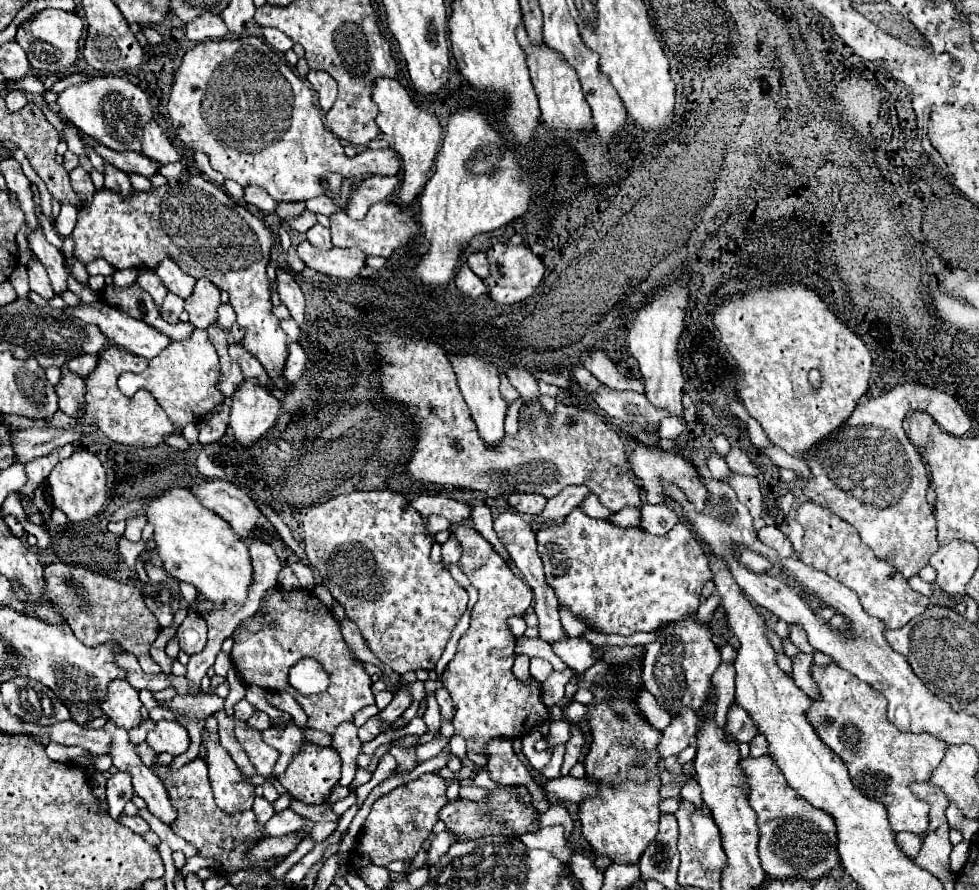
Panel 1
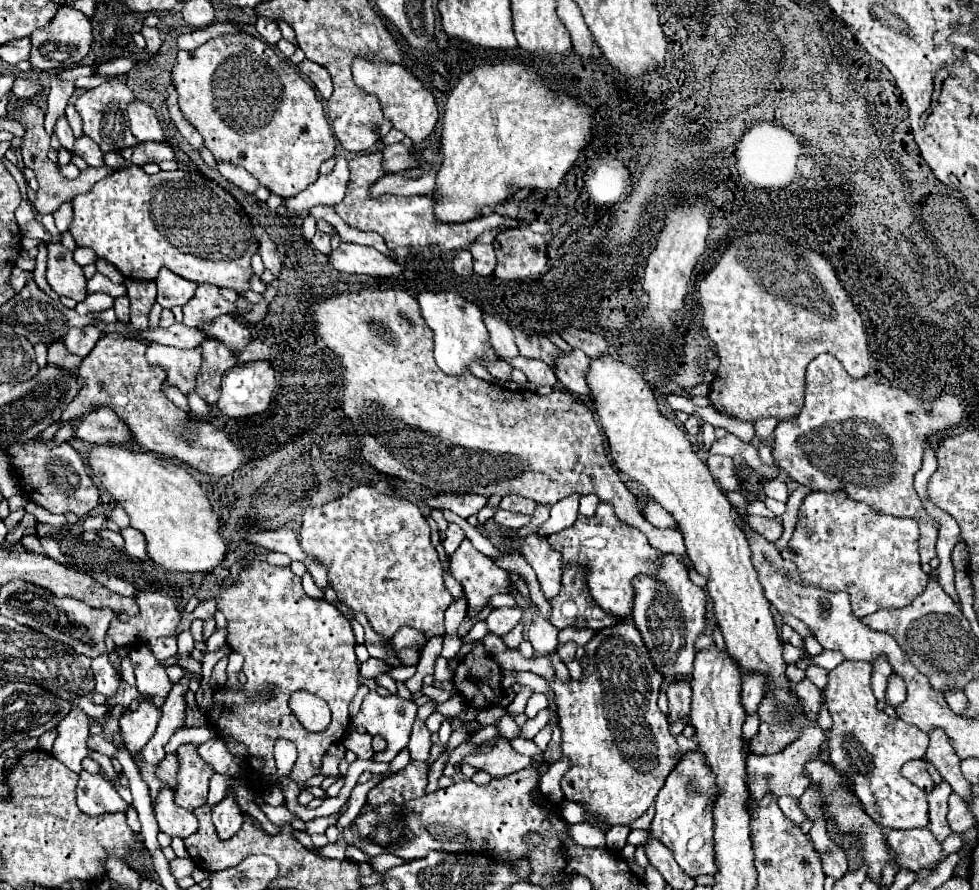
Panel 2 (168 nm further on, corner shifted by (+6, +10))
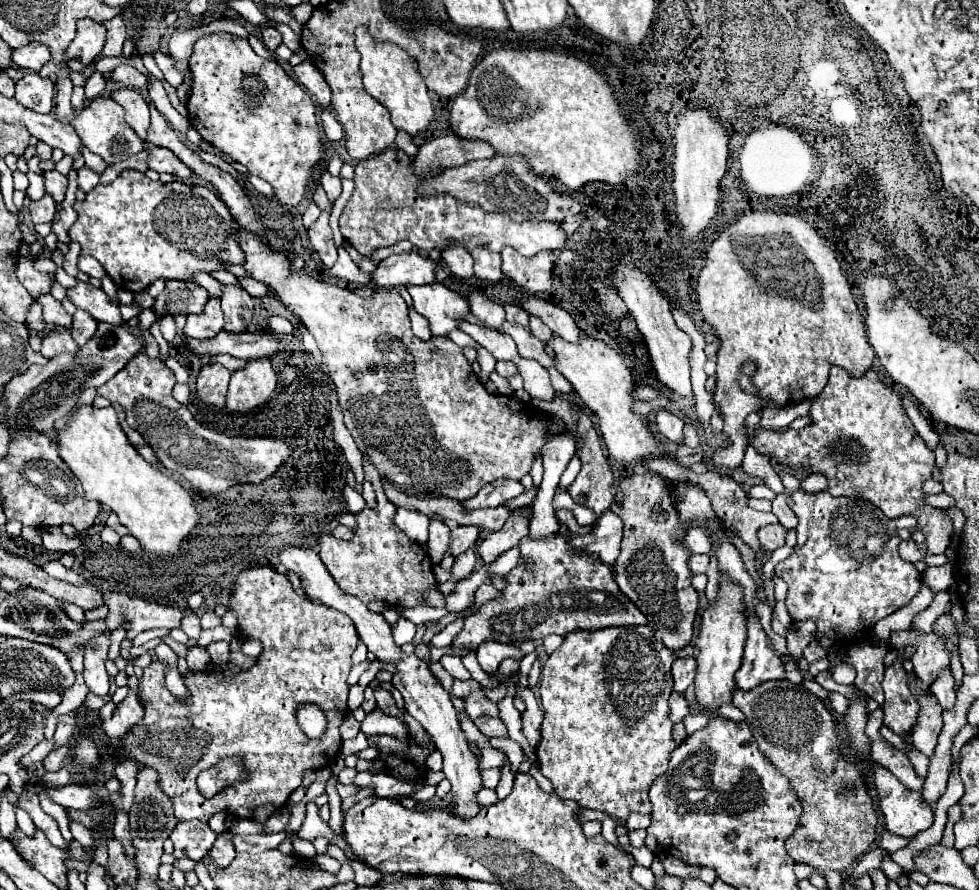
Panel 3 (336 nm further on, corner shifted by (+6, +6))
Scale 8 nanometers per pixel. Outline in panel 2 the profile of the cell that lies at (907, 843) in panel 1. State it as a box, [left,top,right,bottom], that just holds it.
[888,827,942,871]

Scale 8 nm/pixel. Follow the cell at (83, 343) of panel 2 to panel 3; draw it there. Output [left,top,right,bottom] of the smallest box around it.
[70,311,98,347]

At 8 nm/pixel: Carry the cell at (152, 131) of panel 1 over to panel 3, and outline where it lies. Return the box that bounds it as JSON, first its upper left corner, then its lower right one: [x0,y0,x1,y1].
[110,89,150,139]

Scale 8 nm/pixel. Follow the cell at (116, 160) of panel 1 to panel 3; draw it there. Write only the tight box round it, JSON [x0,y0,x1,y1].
[148,147,194,179]

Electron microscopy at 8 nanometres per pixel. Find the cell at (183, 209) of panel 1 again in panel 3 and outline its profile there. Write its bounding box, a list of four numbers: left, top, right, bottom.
[68,171,244,293]

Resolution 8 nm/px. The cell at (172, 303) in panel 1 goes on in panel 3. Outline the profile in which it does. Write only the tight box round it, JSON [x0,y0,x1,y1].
[160,315,176,343]

